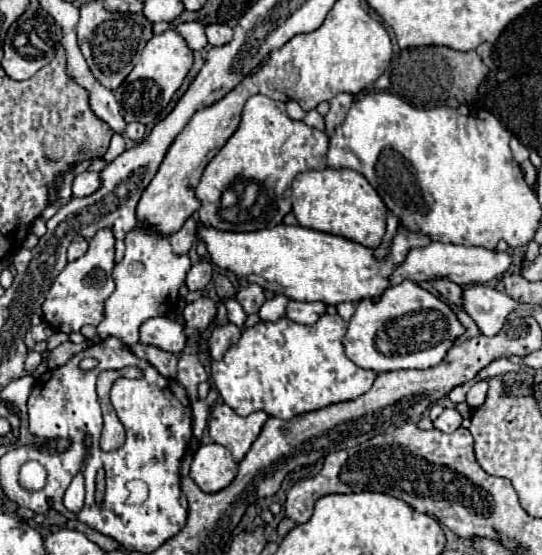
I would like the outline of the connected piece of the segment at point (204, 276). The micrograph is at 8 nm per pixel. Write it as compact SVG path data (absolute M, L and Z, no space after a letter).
M199 260L197 264L191 266L191 270L187 272L187 286L189 290L203 290L213 274L213 264L209 260Z

